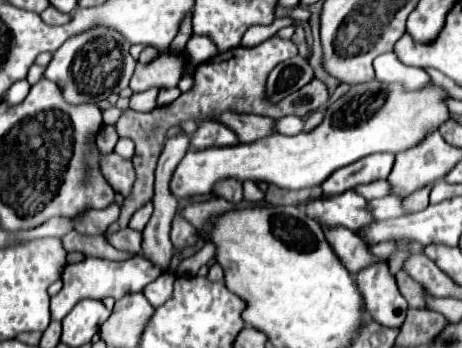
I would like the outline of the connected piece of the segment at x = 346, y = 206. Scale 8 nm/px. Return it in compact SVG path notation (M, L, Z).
M343 192L329 200L315 200L305 206L307 216L319 218L329 226L345 226L351 232L357 232L365 224L373 222L371 214L367 212L367 200L355 192Z

